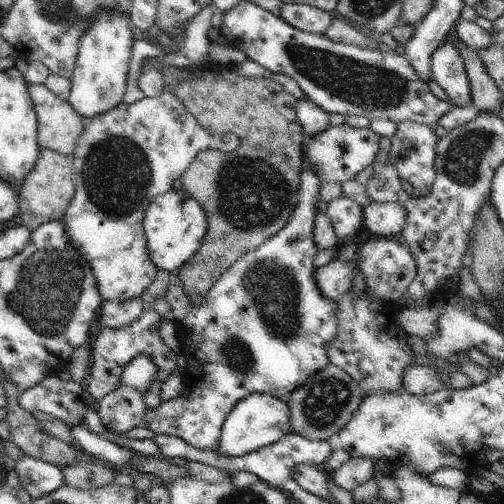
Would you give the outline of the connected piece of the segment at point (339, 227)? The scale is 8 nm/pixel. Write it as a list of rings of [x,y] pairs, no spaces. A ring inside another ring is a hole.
[[[341,195],[327,203],[325,214],[332,221],[341,245],[356,239],[363,223],[363,207],[356,200]]]

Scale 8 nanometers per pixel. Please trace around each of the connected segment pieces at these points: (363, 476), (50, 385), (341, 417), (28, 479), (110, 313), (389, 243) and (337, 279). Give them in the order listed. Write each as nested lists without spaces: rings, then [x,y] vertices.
[[[366,456],[347,457],[338,469],[330,471],[330,478],[346,492],[352,492],[373,477],[379,462]]]
[[[59,376],[44,378],[40,384],[21,393],[18,404],[34,414],[44,412],[63,420],[70,428],[85,422],[89,403],[94,402],[84,387],[74,381],[64,381]]]
[[[328,363],[287,397],[292,431],[305,436],[308,440],[320,442],[334,440],[334,437],[352,420],[362,401],[358,382],[354,382],[354,378],[338,366]]]
[[[28,455],[18,460],[14,470],[21,480],[21,485],[33,500],[48,496],[51,492],[56,492],[58,488],[64,486],[64,474],[60,467]]]
[[[141,298],[129,300],[128,302],[111,300],[101,304],[98,319],[104,328],[116,330],[138,320],[138,317],[142,316],[142,311],[143,304]]]
[[[382,237],[368,241],[359,246],[356,257],[358,266],[364,274],[365,288],[372,292],[376,300],[386,300],[390,303],[401,303],[408,286],[418,274],[416,261],[406,246],[402,246],[396,239]]]
[[[336,257],[328,264],[317,267],[314,280],[316,280],[316,286],[320,288],[320,292],[326,298],[334,300],[352,288],[354,266],[350,260],[340,260]]]

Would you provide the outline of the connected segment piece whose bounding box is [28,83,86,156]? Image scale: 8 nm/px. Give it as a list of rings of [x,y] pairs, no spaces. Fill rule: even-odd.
[[[28,83],[37,114],[37,141],[42,149],[72,156],[86,122],[67,100],[62,100],[44,83]]]

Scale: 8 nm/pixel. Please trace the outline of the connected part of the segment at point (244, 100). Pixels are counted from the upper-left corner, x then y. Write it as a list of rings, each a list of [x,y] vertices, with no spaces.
[[[207,60],[204,69],[198,69],[200,76],[194,80],[180,80],[187,69],[175,65],[162,70],[163,89],[172,92],[176,100],[182,102],[209,134],[233,133],[240,139],[240,145],[232,152],[206,148],[198,152],[186,172],[180,176],[182,190],[192,195],[202,205],[207,218],[207,232],[200,248],[177,272],[184,294],[192,306],[204,305],[206,294],[222,274],[242,258],[247,251],[252,252],[269,238],[276,236],[290,220],[297,206],[300,174],[303,168],[304,138],[302,125],[298,122],[296,102],[280,83],[268,77],[248,77],[237,74],[233,67]]]

